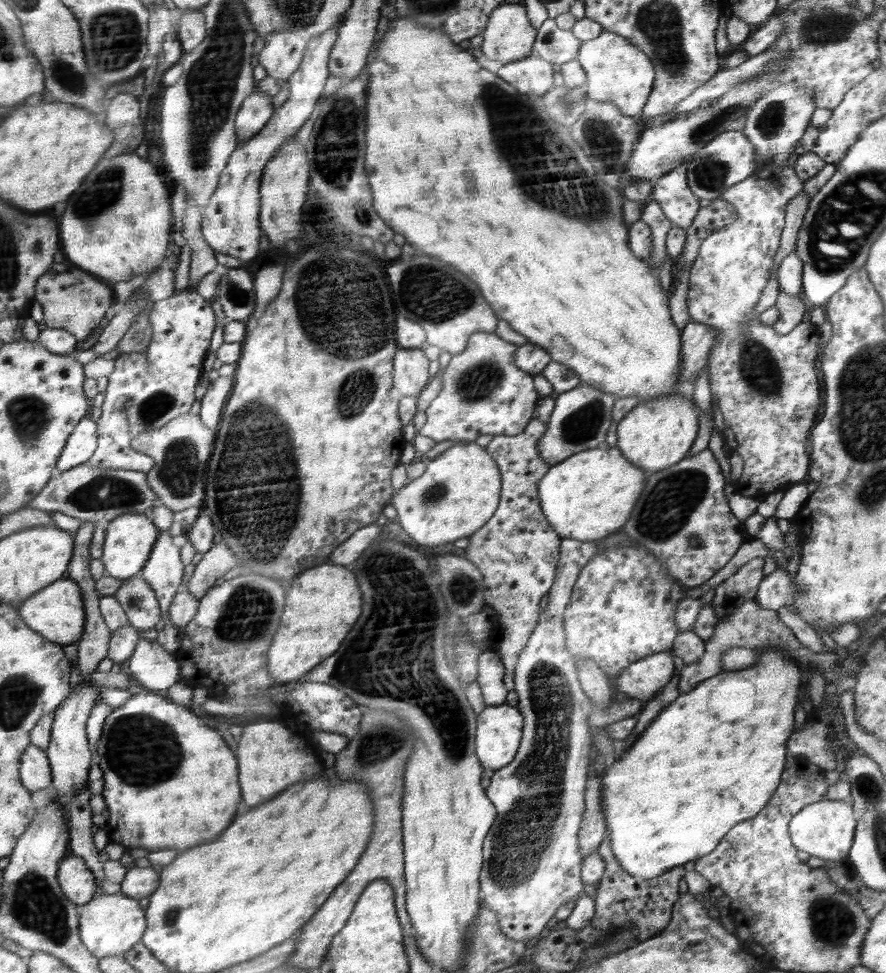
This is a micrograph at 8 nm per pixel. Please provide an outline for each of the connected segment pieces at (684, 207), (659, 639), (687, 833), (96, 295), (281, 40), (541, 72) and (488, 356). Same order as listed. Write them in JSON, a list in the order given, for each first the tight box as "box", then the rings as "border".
[{"box":[650,164,701,230],"border":[[[686,164],[670,170],[653,182],[650,199],[661,204],[661,209],[672,225],[685,230],[693,224],[701,210],[699,198],[689,187]]]},{"box":[565,544,685,682],"border":[[[638,544],[622,546],[596,555],[581,570],[572,600],[565,610],[565,632],[574,661],[592,659],[596,666],[604,671],[608,680],[616,682],[616,677],[622,674],[622,669],[629,668],[642,657],[662,651],[670,652],[674,639],[680,633],[676,622],[677,610],[685,597],[682,588],[670,578],[669,568]]]},{"box":[601,648,800,880],"border":[[[776,648],[759,650],[758,662],[754,662],[750,668],[737,671],[722,671],[713,677],[698,683],[692,691],[682,693],[674,702],[668,704],[652,723],[646,727],[641,736],[624,753],[620,759],[616,759],[606,773],[601,776],[602,780],[602,810],[606,818],[607,836],[610,838],[610,850],[614,858],[622,867],[637,880],[660,877],[676,866],[682,866],[686,862],[697,860],[706,854],[710,854],[724,835],[743,820],[756,817],[769,801],[772,800],[777,786],[781,784],[780,776],[784,773],[784,754],[786,754],[786,742],[794,728],[794,708],[798,700],[798,686],[800,686],[800,670],[794,666],[786,656],[776,652]]]},{"box":[37,263,114,340],"border":[[[74,263],[54,264],[38,283],[37,297],[44,310],[48,328],[63,328],[73,332],[79,340],[86,340],[102,324],[106,312],[114,303],[114,290],[108,284],[98,282]]]},{"box":[259,30,306,82],"border":[[[292,30],[290,32],[278,32],[270,34],[265,38],[265,46],[260,52],[259,64],[265,67],[268,75],[276,80],[289,82],[289,77],[298,69],[300,61],[305,54],[306,38],[302,36],[301,31]]]},{"box":[497,53,554,96],"border":[[[535,53],[503,65],[497,74],[517,90],[522,90],[526,94],[534,92],[536,96],[540,96],[549,93],[552,88],[554,66]]]},{"box":[419,332,538,440],"border":[[[477,332],[469,338],[465,349],[441,370],[442,389],[425,410],[427,419],[419,433],[442,440],[472,440],[480,435],[520,434],[529,424],[538,404],[530,372],[516,364],[518,346],[499,335]]]}]

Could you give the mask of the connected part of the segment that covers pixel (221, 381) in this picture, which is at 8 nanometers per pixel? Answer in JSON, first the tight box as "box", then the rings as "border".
{"box":[202,376,235,430],"border":[[[235,376],[218,378],[216,382],[212,382],[212,386],[203,400],[202,420],[212,430],[220,430],[224,413],[234,392],[235,382]]]}

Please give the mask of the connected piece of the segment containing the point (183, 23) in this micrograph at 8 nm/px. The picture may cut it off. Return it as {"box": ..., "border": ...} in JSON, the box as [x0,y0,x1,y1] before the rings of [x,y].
{"box":[177,10,207,55],"border":[[[202,10],[181,12],[178,16],[177,31],[185,55],[191,54],[207,40],[207,16]]]}

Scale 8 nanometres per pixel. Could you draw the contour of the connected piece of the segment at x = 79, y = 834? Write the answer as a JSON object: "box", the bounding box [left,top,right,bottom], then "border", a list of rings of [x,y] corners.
{"box":[68,781,106,894],"border":[[[88,781],[84,793],[68,805],[72,826],[71,854],[86,859],[89,867],[97,874],[98,884],[100,884],[97,894],[103,894],[101,885],[106,878],[106,862],[100,860],[100,852],[95,842],[92,798],[94,798],[94,792]]]}

